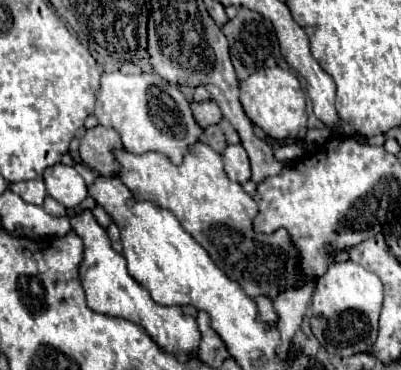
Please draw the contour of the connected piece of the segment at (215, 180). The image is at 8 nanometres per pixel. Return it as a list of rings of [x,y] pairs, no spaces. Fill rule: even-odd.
[[[197,141],[187,149],[187,155],[179,165],[171,163],[171,159],[163,153],[143,153],[143,155],[133,155],[125,149],[115,149],[115,159],[121,165],[121,171],[115,173],[129,191],[135,195],[139,201],[153,201],[161,205],[163,209],[169,209],[181,223],[181,227],[211,255],[211,259],[235,281],[241,283],[245,293],[249,297],[257,295],[267,295],[269,299],[277,297],[277,293],[297,287],[299,285],[299,273],[297,273],[297,251],[291,245],[291,239],[285,229],[279,229],[273,235],[261,235],[253,231],[253,217],[257,215],[257,203],[243,191],[243,187],[227,177],[223,171],[223,161],[221,153],[213,151],[209,145]]]

